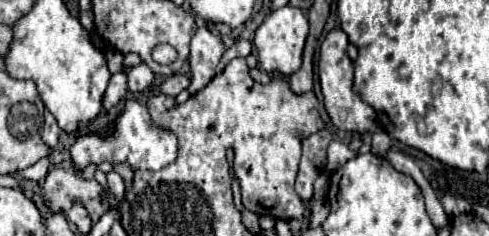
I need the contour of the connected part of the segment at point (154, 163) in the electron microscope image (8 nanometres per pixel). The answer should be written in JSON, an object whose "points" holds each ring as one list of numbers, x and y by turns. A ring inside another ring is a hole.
{"points":[[135,98,125,102,123,112,113,120,111,134,85,134,77,136,71,144,73,170,83,172,89,164,129,164,133,170,161,170,177,158,177,138,171,130,153,124,147,106]]}

